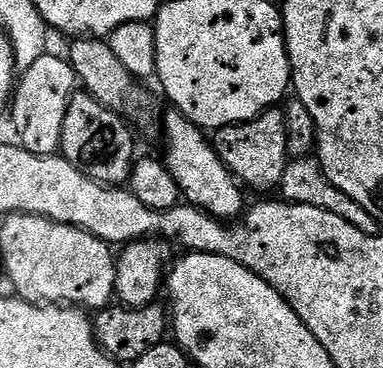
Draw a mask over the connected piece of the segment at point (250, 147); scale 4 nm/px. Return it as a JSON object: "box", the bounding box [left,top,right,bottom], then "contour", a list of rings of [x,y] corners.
{"box":[213,108,289,192],"contour":[[[272,108],[248,122],[238,122],[214,131],[213,145],[217,156],[221,156],[225,168],[229,168],[232,176],[238,178],[248,191],[275,192],[280,189],[282,176],[289,161],[286,148],[286,122],[283,119],[282,109]]]}

